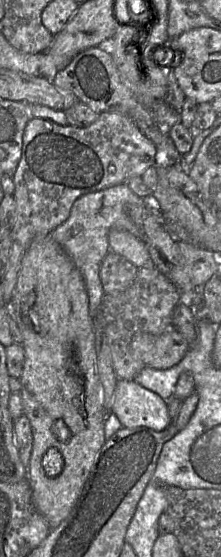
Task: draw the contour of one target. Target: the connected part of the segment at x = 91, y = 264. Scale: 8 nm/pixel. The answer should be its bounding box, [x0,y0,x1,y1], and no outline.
[50,183,159,314]

